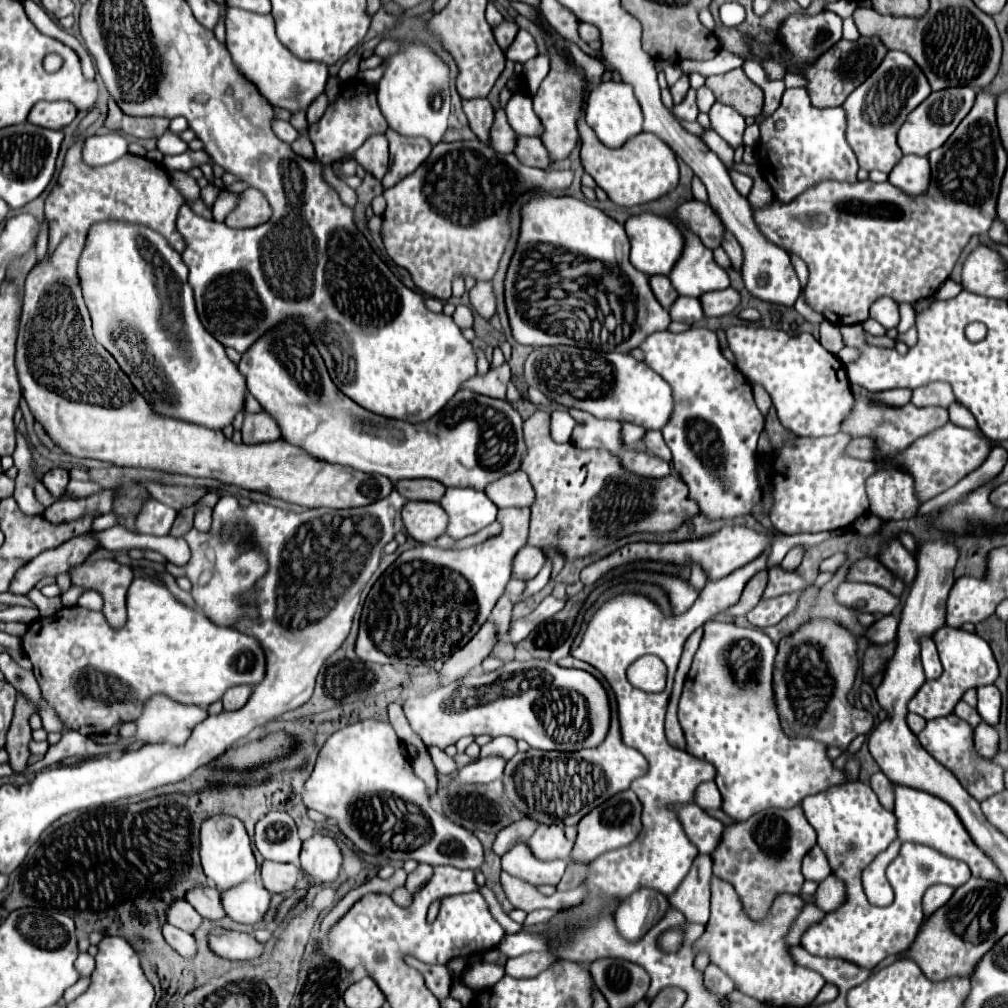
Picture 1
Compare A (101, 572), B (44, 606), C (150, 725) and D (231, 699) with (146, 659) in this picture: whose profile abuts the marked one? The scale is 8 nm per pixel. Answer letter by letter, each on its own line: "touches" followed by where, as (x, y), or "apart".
A: touches (125, 609)
B: touches (52, 614)
C: touches (172, 700)
D: touches (235, 686)

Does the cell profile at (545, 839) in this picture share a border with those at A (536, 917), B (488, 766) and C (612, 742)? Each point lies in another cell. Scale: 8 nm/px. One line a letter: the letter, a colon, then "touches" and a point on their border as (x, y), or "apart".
A: apart
B: apart
C: touches (553, 823)

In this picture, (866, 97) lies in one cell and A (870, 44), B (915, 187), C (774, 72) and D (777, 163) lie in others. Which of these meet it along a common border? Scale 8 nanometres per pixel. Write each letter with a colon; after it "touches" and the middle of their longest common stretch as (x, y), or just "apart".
A: touches (866, 79)
B: touches (896, 164)
C: apart
D: touches (846, 139)

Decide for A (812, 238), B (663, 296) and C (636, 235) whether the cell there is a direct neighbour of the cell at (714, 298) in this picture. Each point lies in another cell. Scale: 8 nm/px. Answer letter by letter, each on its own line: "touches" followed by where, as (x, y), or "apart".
A: apart
B: apart
C: apart

